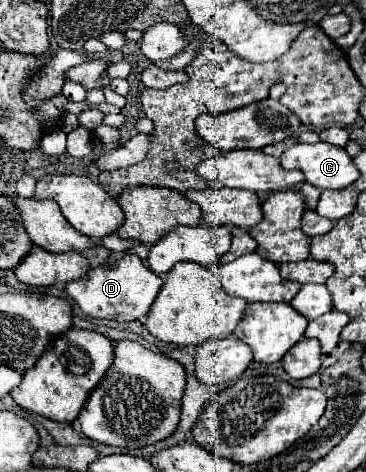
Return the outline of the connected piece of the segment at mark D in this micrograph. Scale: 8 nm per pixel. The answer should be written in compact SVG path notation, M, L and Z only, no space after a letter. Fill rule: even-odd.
M126 253L116 263L90 269L84 277L70 281L66 285L66 291L80 305L80 309L90 317L114 319L114 321L134 321L150 311L150 305L154 303L156 295L160 293L162 283L164 281L154 271L150 271L138 255Z

